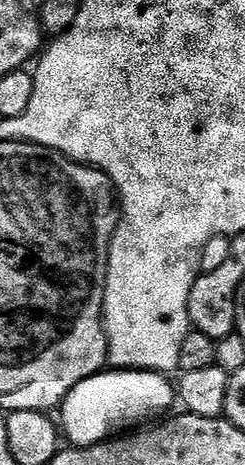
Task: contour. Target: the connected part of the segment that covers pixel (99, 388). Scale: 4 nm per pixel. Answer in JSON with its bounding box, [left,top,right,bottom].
[58,370,178,448]

